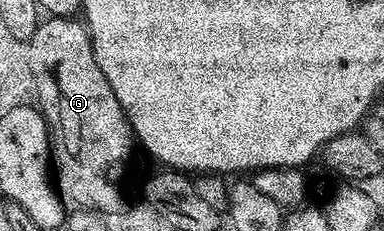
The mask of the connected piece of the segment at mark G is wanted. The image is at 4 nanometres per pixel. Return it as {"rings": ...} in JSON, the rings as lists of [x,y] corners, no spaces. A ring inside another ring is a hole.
{"rings":[[[47,16],[39,20],[36,31],[29,39],[32,76],[38,92],[36,105],[50,130],[52,165],[56,170],[56,188],[63,198],[71,197],[75,206],[94,209],[103,215],[120,213],[122,203],[122,180],[130,169],[130,160],[136,150],[136,138],[130,130],[128,119],[116,99],[116,91],[108,87],[100,63],[96,63],[94,44],[90,41],[90,30],[74,17]]]}

